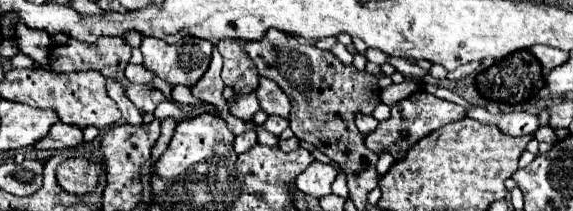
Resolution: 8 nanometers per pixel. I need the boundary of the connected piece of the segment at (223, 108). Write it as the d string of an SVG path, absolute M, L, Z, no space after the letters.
M214 49L210 69L204 73L202 81L200 81L198 85L194 85L192 93L194 93L198 99L202 99L204 103L212 103L212 105L216 107L216 111L218 111L218 117L220 117L222 121L226 121L226 125L234 131L234 135L238 135L238 133L250 129L252 125L246 125L244 121L240 121L238 117L234 117L234 115L230 113L228 103L226 103L226 99L224 99L224 95L222 95L224 85L222 85L222 79L220 79L220 71L222 71L222 55Z

